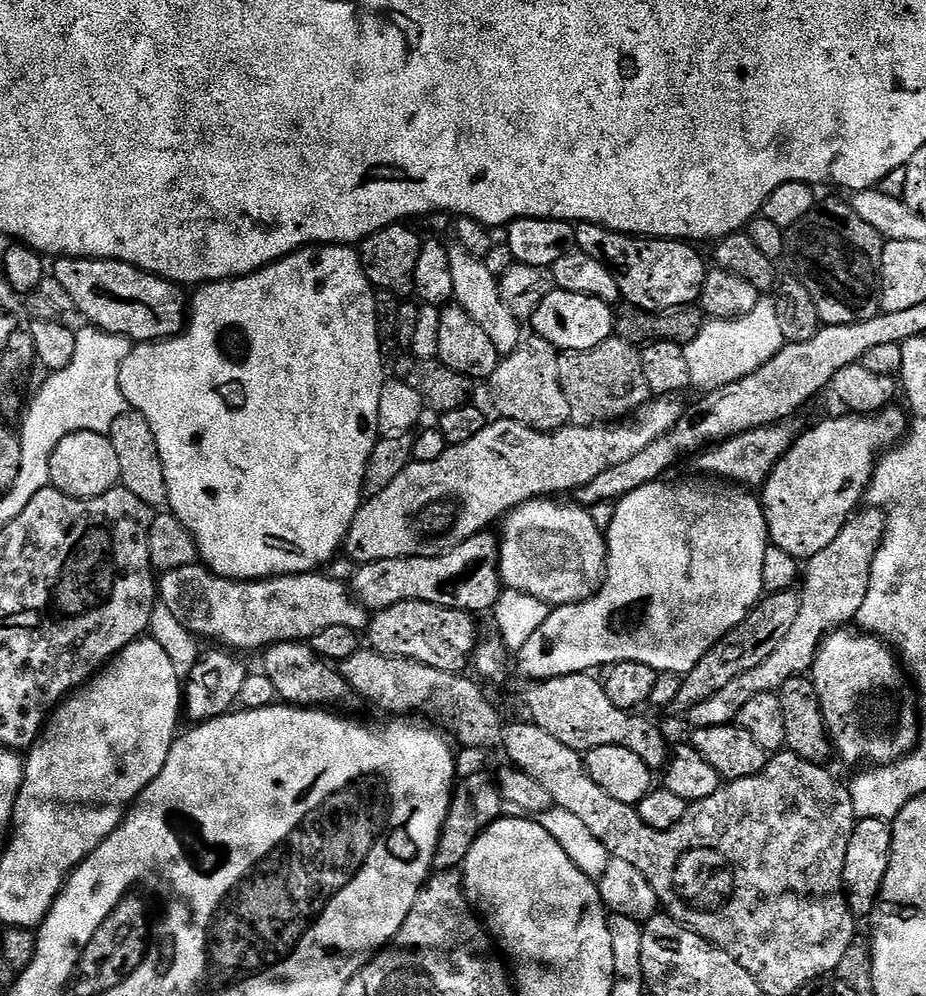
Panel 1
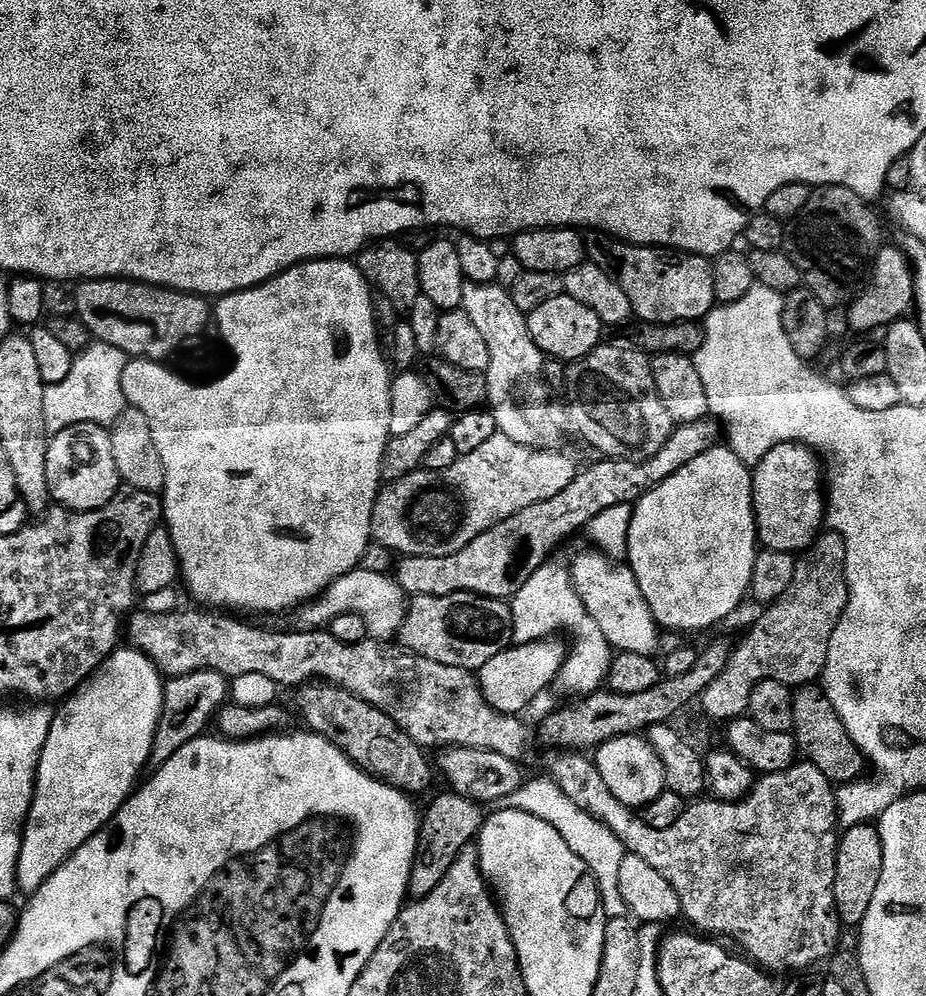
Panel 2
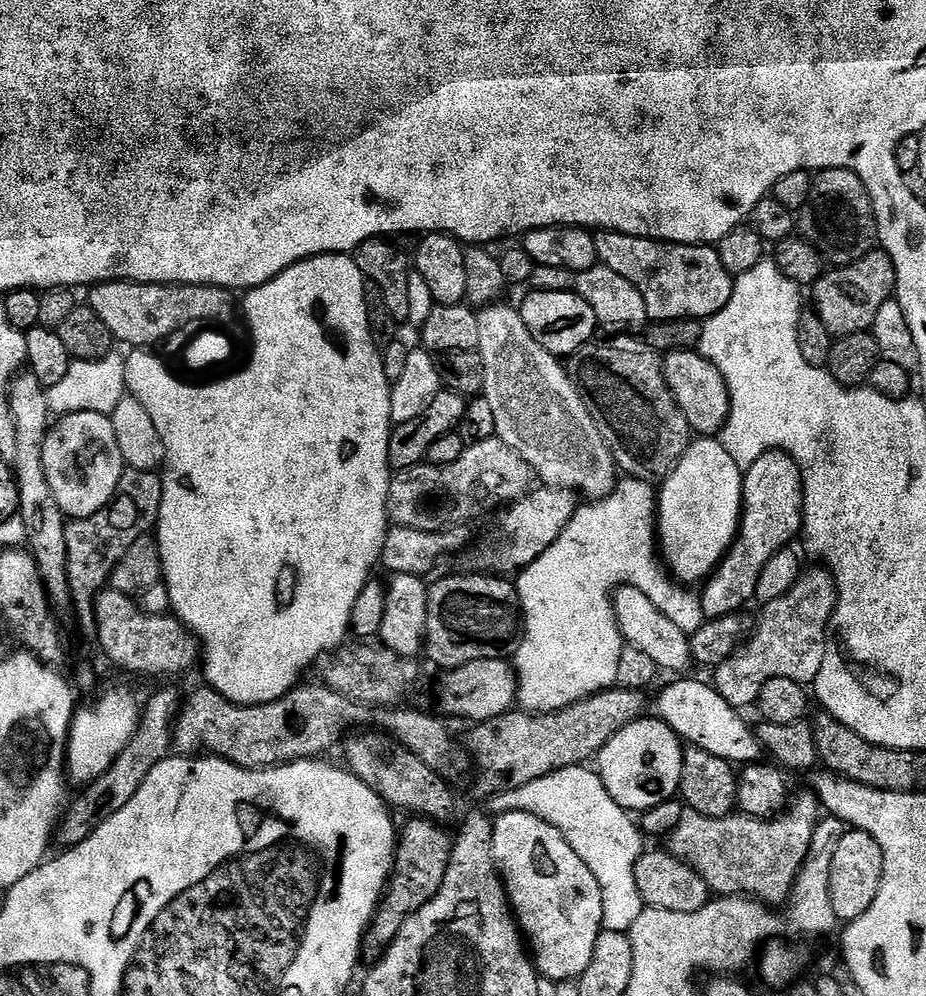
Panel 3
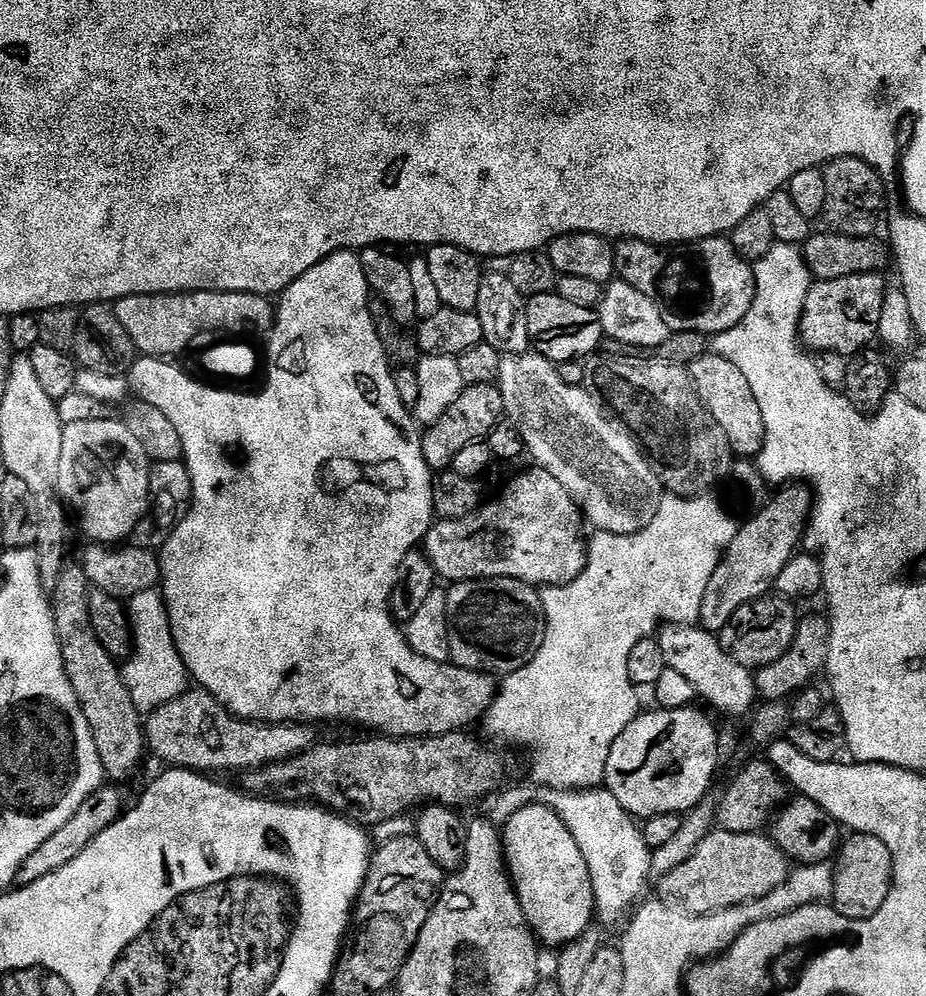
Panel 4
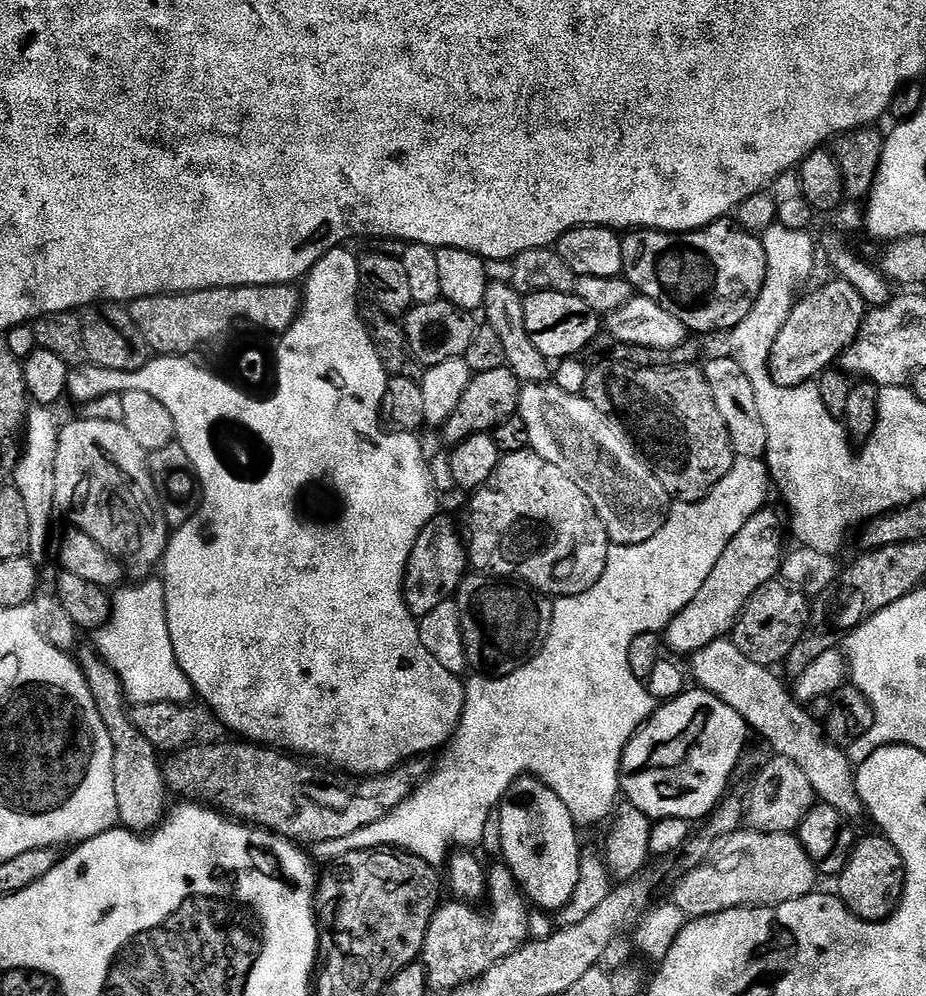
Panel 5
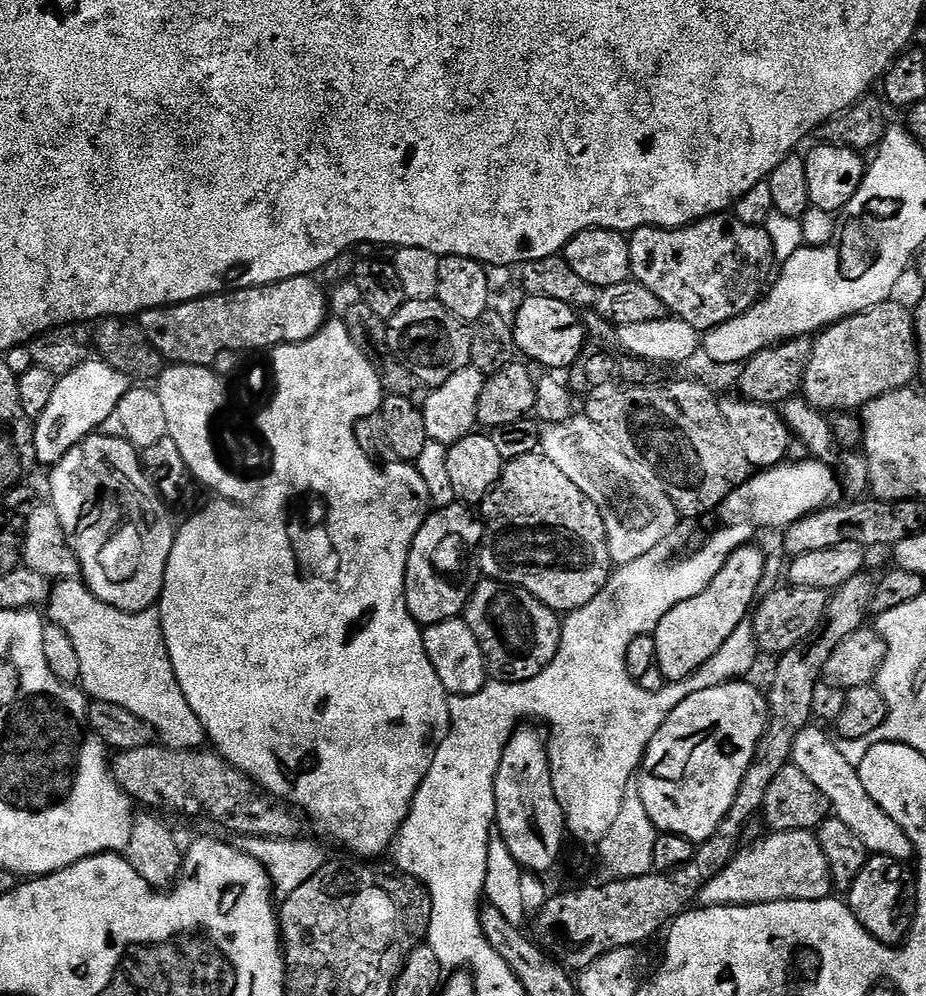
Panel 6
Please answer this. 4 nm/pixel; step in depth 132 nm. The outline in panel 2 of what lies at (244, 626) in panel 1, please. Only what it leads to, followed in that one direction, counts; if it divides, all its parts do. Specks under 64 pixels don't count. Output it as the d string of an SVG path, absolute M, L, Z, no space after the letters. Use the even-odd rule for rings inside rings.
M361 566L350 574L338 578L315 600L303 605L295 613L295 616L297 615L295 627L302 632L324 630L331 625L334 618L338 618L338 614L358 614L362 622L366 622L366 630L371 639L388 642L399 637L409 603L409 597L402 586L391 575L371 572Z

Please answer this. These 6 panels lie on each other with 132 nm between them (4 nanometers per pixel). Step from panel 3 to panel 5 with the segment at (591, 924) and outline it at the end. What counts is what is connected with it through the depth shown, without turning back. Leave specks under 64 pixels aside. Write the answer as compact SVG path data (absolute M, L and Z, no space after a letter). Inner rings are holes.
M525 774L514 781L500 801L498 820L499 816L501 857L514 874L521 893L540 907L537 909L548 914L559 912L572 900L582 851L582 843L576 837L578 825L570 810L566 810L566 802L550 786Z

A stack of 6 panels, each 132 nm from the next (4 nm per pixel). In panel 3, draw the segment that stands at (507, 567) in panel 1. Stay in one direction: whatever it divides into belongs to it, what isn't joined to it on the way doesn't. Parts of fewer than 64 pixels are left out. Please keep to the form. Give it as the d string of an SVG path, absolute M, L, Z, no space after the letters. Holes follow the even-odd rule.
M623 587L614 593L616 622L620 626L620 635L631 647L642 650L649 658L654 658L657 669L672 674L684 674L688 667L693 667L692 642L689 633L679 628L681 625L675 619L671 620L666 613L660 612L661 605L642 594L637 588Z

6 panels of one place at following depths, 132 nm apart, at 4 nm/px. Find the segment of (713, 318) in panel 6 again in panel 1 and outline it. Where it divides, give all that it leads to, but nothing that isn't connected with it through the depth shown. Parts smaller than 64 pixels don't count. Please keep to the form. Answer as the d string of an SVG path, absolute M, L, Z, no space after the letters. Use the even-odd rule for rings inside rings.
M580 222L575 225L575 229L575 247L590 254L590 258L602 262L602 266L614 274L614 282L618 282L618 290L627 303L642 310L661 312L699 301L710 268L704 265L703 258L692 249L695 247L691 243L630 236L626 232L604 228L601 224Z

